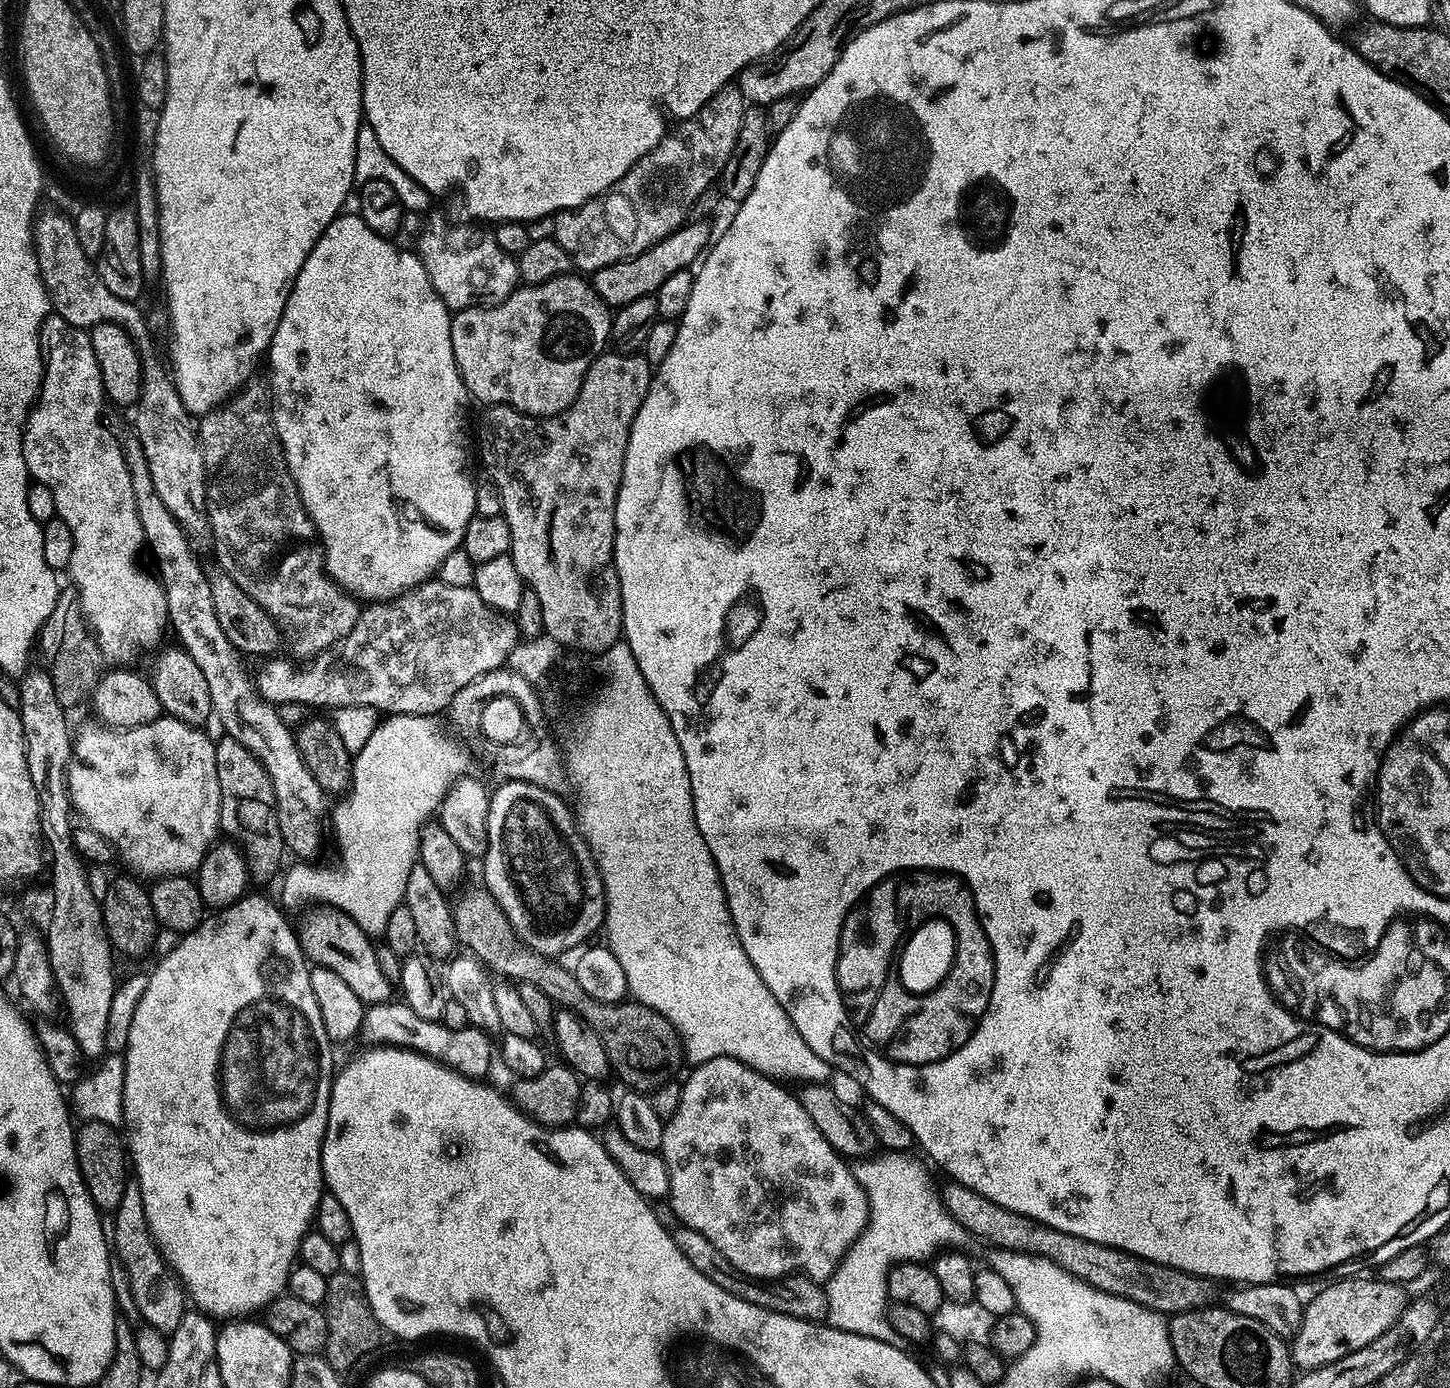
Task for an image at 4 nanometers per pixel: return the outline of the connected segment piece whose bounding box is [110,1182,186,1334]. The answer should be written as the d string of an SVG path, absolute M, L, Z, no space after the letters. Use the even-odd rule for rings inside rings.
M129 1182L126 1190L122 1190L122 1202L118 1202L113 1220L114 1234L110 1242L114 1247L115 1257L129 1272L134 1308L140 1311L143 1323L147 1327L156 1328L165 1334L172 1333L182 1321L186 1311L184 1305L186 1289L165 1259L155 1237L152 1236L142 1202L142 1190L136 1182Z

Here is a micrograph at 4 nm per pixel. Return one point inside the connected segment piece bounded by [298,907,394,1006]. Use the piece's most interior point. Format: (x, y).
(329, 939)

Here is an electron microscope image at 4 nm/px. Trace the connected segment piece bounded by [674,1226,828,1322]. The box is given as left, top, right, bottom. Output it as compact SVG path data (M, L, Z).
M683 1226L677 1227L674 1232L674 1246L686 1254L686 1259L698 1274L706 1274L710 1282L722 1286L730 1294L742 1298L746 1302L754 1302L754 1306L762 1306L766 1310L774 1310L778 1314L793 1316L799 1320L814 1320L824 1322L828 1319L828 1293L817 1281L808 1279L803 1274L793 1274L775 1280L755 1280L753 1276L742 1274L725 1258L698 1230L690 1230Z

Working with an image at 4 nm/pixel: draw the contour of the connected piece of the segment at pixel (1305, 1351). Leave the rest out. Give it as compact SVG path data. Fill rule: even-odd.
M1340 1280L1324 1288L1304 1305L1300 1329L1291 1337L1292 1363L1297 1369L1307 1370L1326 1366L1366 1346L1401 1316L1406 1305L1405 1289L1399 1284L1372 1280Z

